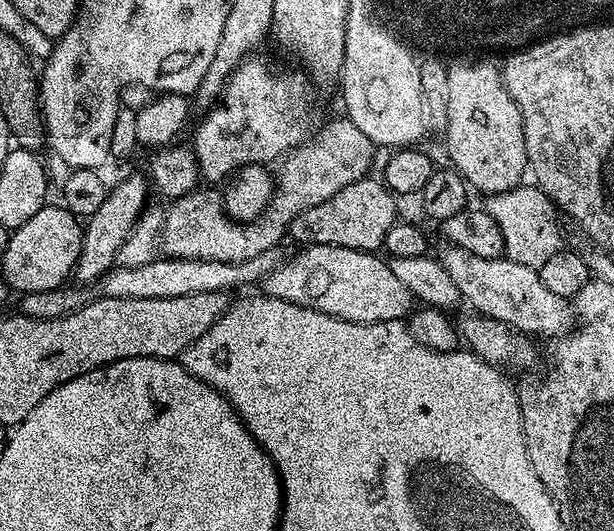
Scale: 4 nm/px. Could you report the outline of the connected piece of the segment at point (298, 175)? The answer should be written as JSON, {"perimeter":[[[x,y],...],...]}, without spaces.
{"perimeter":[[[346,119],[335,121],[323,134],[320,132],[314,139],[302,144],[298,149],[291,150],[286,157],[278,162],[279,174],[273,177],[273,196],[270,206],[255,220],[240,223],[227,213],[227,206],[223,204],[222,196],[217,192],[203,193],[196,191],[184,197],[174,198],[171,205],[165,209],[161,249],[168,258],[184,257],[198,261],[244,261],[253,259],[253,255],[261,255],[261,251],[269,251],[280,244],[282,237],[286,238],[289,226],[301,211],[309,211],[309,207],[317,207],[317,203],[325,203],[325,199],[333,199],[341,187],[349,187],[349,183],[357,183],[372,172],[371,160],[377,153],[377,146],[365,135],[360,128]]]}

